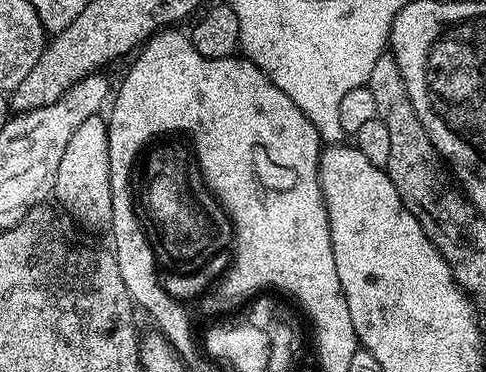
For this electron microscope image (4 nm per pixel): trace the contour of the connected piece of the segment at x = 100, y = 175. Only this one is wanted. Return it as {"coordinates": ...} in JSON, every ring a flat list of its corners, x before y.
{"coordinates":[[100,114,87,117,71,141,67,141,67,150,59,160,59,173,55,173,53,195,79,222,93,231,112,228,113,206,111,205,111,157,107,157,109,140,108,122]]}

